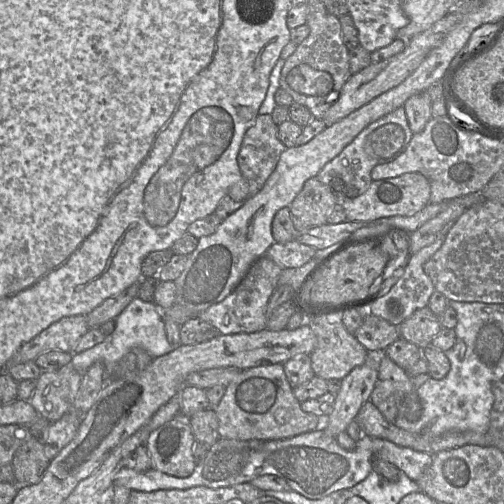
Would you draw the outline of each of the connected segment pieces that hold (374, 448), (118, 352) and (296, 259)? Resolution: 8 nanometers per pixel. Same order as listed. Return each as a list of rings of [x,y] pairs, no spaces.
[[[324,427],[290,438],[267,440],[262,444],[258,441],[262,440],[218,439],[209,447],[205,458],[195,465],[193,473],[186,478],[170,476],[153,467],[139,472],[124,466],[115,475],[113,484],[124,486],[130,491],[153,492],[186,490],[198,486],[223,488],[251,482],[258,476],[275,475],[283,478],[291,490],[317,500],[338,490],[350,490],[370,474],[376,460],[394,464],[414,481],[420,479],[432,463],[432,454],[428,452],[402,447],[387,439],[367,434],[363,434],[362,438],[356,441],[354,450],[346,450]]]
[[[136,296],[115,321],[114,331],[107,335],[104,341],[86,351],[73,354],[71,365],[80,375],[84,375],[94,363],[102,362],[106,370],[107,382],[113,365],[134,348],[145,350],[152,358],[168,354],[176,349],[167,340],[163,316],[154,302],[144,302]]]
[[[298,241],[287,243],[274,242],[266,252],[266,256],[280,268],[299,268],[306,264],[317,252],[317,249]]]

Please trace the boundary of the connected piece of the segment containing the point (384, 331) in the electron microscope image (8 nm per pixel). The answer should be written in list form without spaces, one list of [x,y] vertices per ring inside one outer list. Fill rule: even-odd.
[[[369,315],[363,319],[363,323],[354,333],[354,337],[367,351],[385,351],[400,337],[400,333],[397,326],[387,320]]]

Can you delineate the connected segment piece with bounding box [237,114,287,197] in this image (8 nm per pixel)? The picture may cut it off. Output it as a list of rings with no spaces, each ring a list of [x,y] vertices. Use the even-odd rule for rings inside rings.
[[[271,114],[258,115],[255,124],[250,127],[242,140],[242,144],[237,156],[240,172],[248,182],[249,197],[257,194],[267,179],[275,170],[280,155],[287,148],[278,138],[278,126],[274,123]]]

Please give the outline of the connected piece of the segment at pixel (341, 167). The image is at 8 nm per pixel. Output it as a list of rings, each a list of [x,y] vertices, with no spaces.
[[[404,106],[398,107],[365,127],[340,154],[325,164],[316,177],[331,189],[335,183],[345,197],[358,197],[371,185],[372,169],[396,159],[406,150],[412,136]]]

